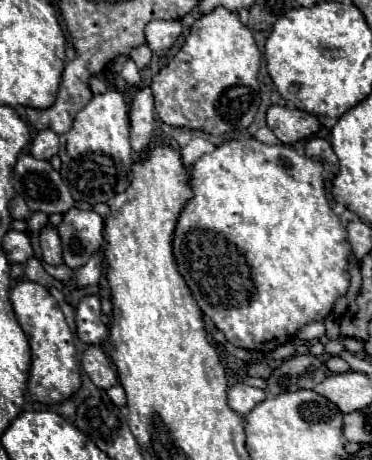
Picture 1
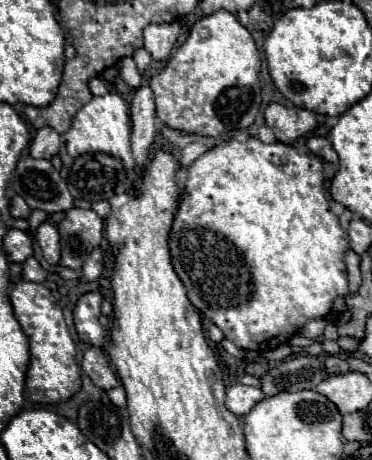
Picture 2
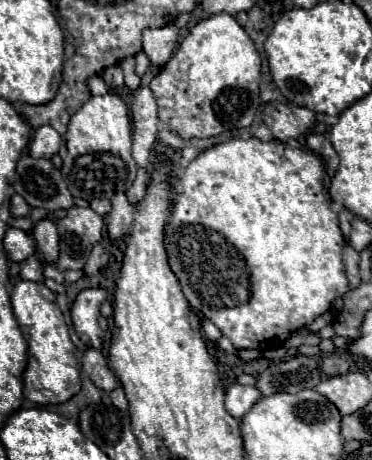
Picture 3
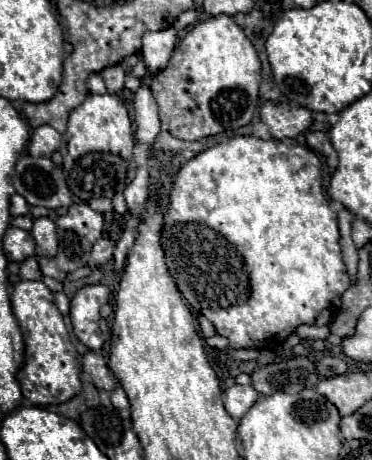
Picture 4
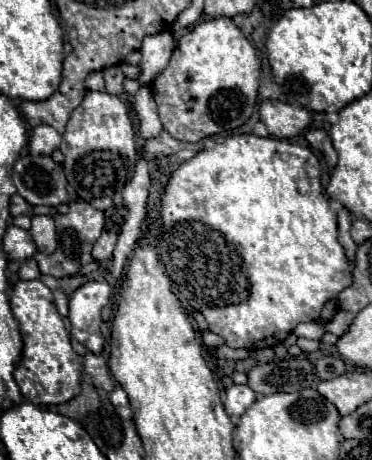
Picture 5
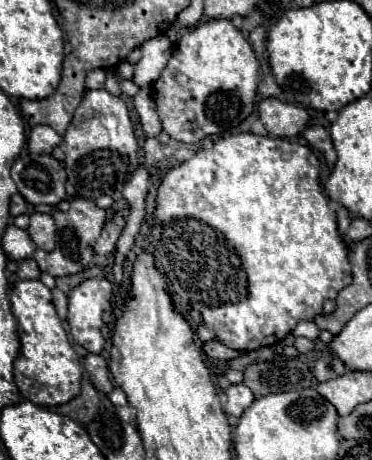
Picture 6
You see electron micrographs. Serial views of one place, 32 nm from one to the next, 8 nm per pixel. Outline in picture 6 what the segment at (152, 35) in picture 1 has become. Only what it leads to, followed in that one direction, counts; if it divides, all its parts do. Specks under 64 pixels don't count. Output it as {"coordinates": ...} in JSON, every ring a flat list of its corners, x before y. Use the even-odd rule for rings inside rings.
{"coordinates":[[166,36,150,38,142,44,142,58,134,66,132,82,140,88,146,88,158,80,162,68,166,66,172,52,172,42]]}

